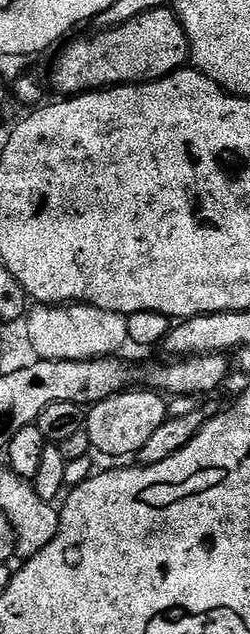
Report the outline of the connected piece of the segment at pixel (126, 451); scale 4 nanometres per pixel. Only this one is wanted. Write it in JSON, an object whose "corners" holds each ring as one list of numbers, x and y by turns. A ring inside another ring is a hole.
{"corners":[[129,390,91,405,87,409,86,430,90,434,93,449,104,456,135,457,158,431,158,426,162,426,162,422,168,419,170,409,164,400,167,399,155,390]]}

